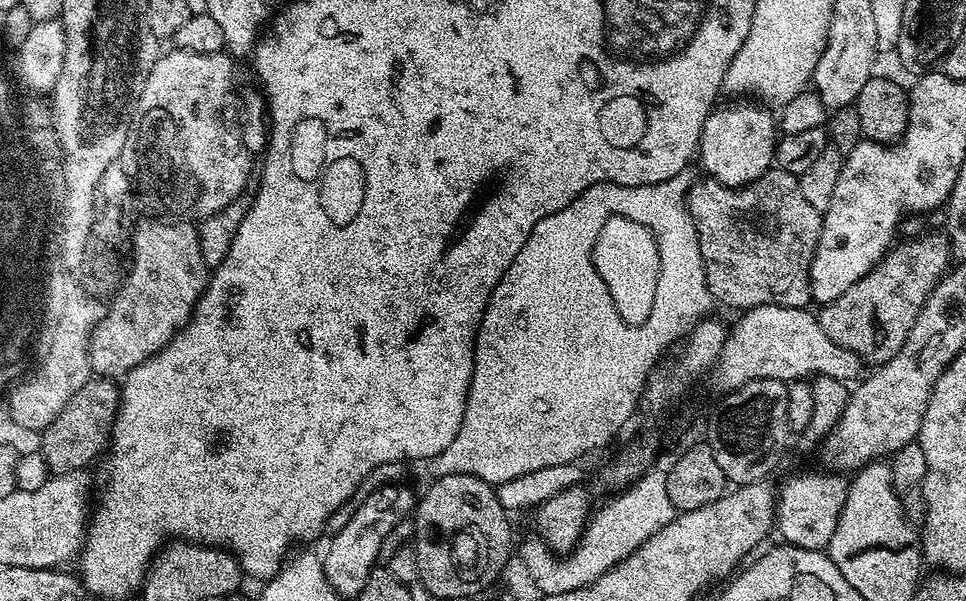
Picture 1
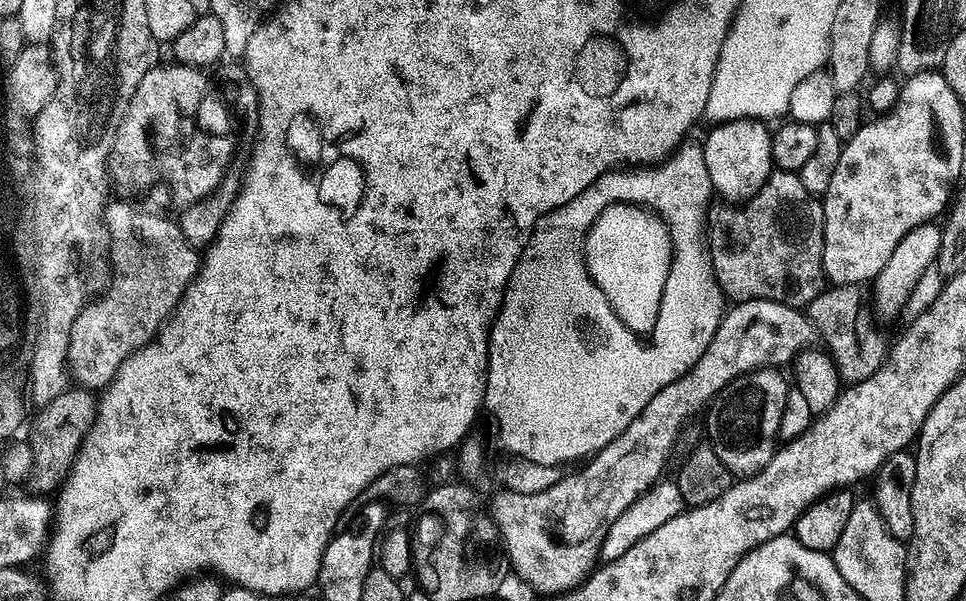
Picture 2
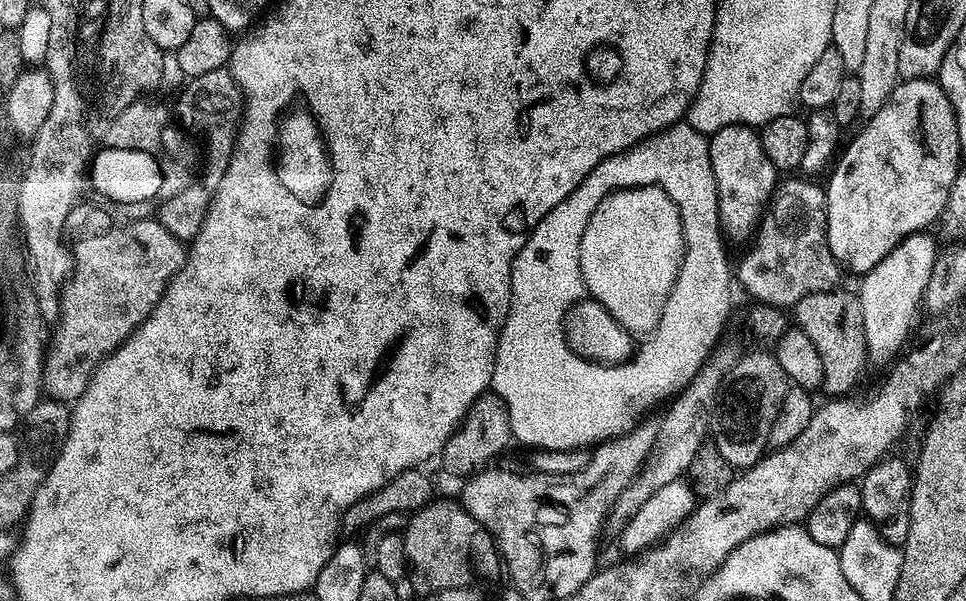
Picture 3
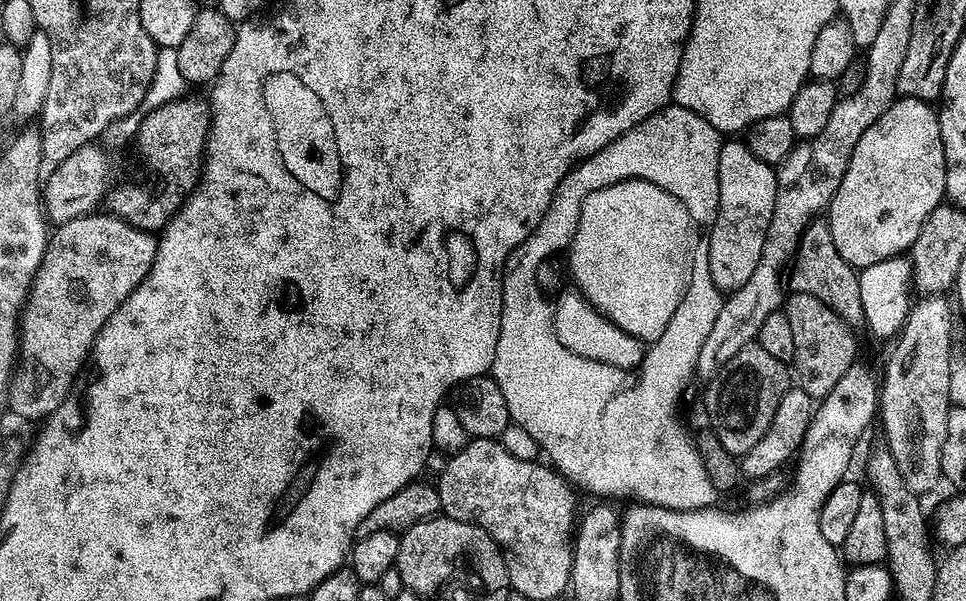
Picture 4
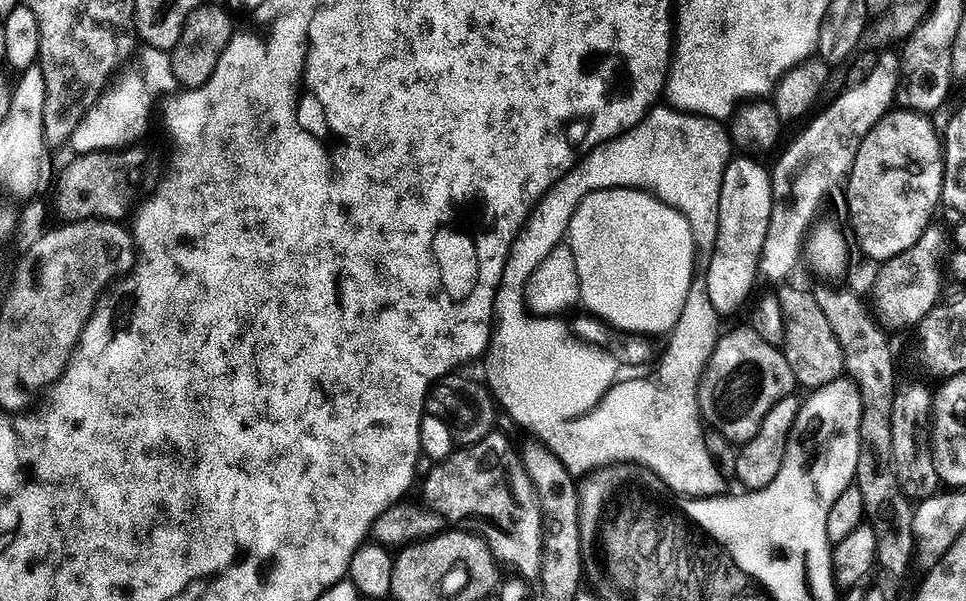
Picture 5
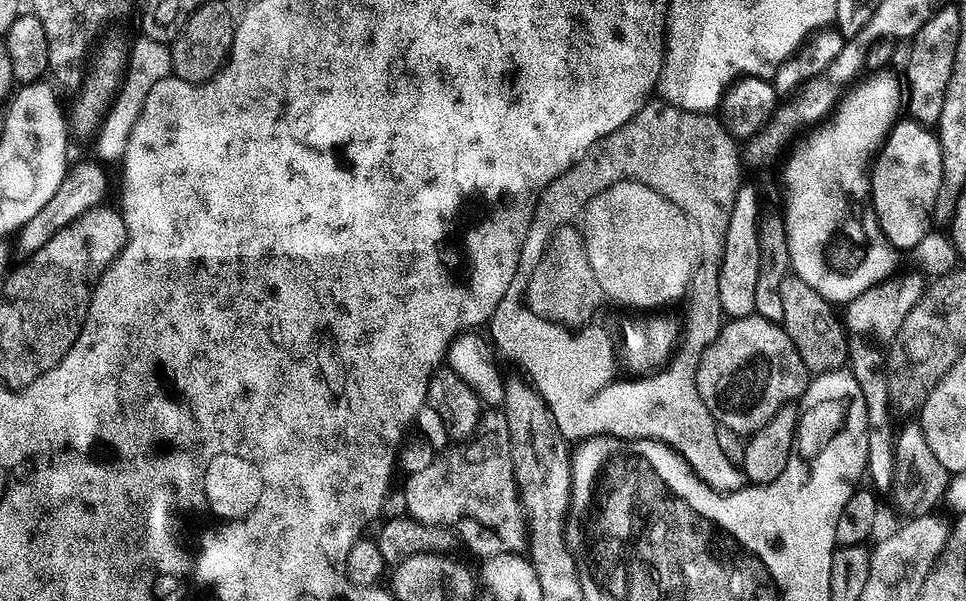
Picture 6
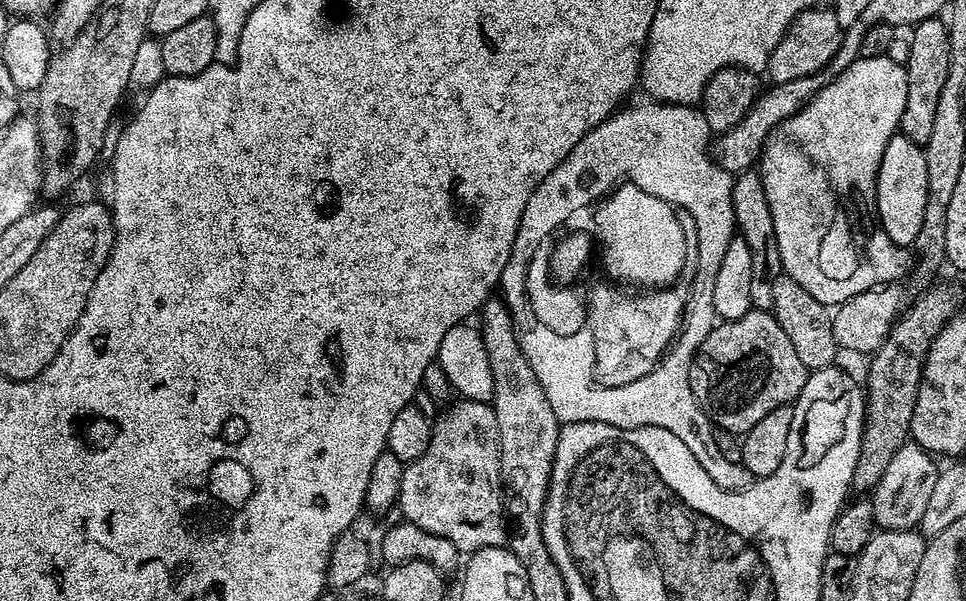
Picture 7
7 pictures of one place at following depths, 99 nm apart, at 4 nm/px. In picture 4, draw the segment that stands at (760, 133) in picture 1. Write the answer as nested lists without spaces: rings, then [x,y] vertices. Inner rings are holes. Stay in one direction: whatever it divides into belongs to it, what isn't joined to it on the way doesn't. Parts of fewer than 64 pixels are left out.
[[[728,138],[721,143],[718,158],[718,210],[716,220],[710,225],[712,232],[708,236],[708,264],[706,270],[713,283],[720,287],[721,293],[731,294],[742,287],[754,274],[758,262],[762,258],[768,239],[768,223],[778,206],[776,194],[777,169],[773,165],[762,162],[750,154],[747,143],[740,138]]]

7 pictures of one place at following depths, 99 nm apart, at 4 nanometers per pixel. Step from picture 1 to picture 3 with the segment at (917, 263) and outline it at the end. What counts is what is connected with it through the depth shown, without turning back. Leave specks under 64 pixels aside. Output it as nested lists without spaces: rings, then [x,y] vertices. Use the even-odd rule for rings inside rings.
[[[840,291],[812,292],[794,305],[795,327],[802,329],[806,338],[814,342],[818,358],[822,360],[822,392],[825,392],[825,397],[828,398],[847,397],[851,393],[848,391],[859,382],[860,375],[868,364],[862,306],[855,291]]]

